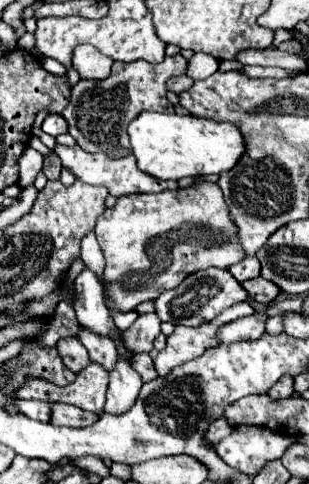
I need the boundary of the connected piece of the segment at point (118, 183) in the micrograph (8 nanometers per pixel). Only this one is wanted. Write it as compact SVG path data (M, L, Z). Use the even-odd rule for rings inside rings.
M60 144L56 146L56 152L58 152L58 158L62 160L62 166L68 168L76 180L88 182L88 184L98 184L98 186L104 184L108 188L108 192L116 198L126 196L126 194L138 194L138 192L162 192L162 190L178 188L176 180L158 180L158 178L138 170L134 156L112 160L112 158L106 158L106 154L88 154L80 146L68 148L68 146L60 146Z

